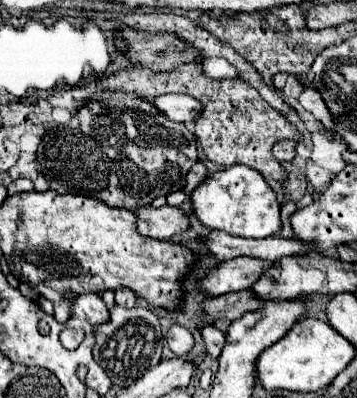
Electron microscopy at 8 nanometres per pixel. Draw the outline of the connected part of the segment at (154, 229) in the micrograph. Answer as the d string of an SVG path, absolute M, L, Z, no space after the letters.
M167 204L161 208L143 206L137 210L137 216L139 216L137 222L139 232L143 236L157 238L157 240L171 240L177 234L191 228L191 216L185 210Z

